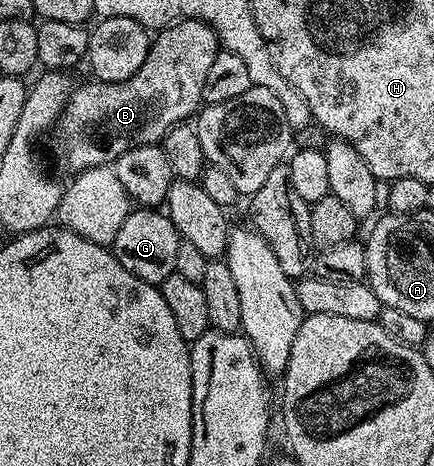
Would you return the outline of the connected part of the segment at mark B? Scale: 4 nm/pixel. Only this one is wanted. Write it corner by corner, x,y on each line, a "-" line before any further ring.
177,21
151,40
148,59
144,59
144,67
140,67
132,79
124,79
120,83
90,79
87,80
87,85
82,85
79,89
77,86
52,129
52,137
58,140
58,149
62,152
67,167
81,171
97,165
108,165
117,161
129,149
159,144
162,136
173,125
183,124
189,118
186,116
190,112
193,114
203,104
204,78
208,76
208,70
212,68
212,62
216,60
219,51
218,36
212,27
203,21

